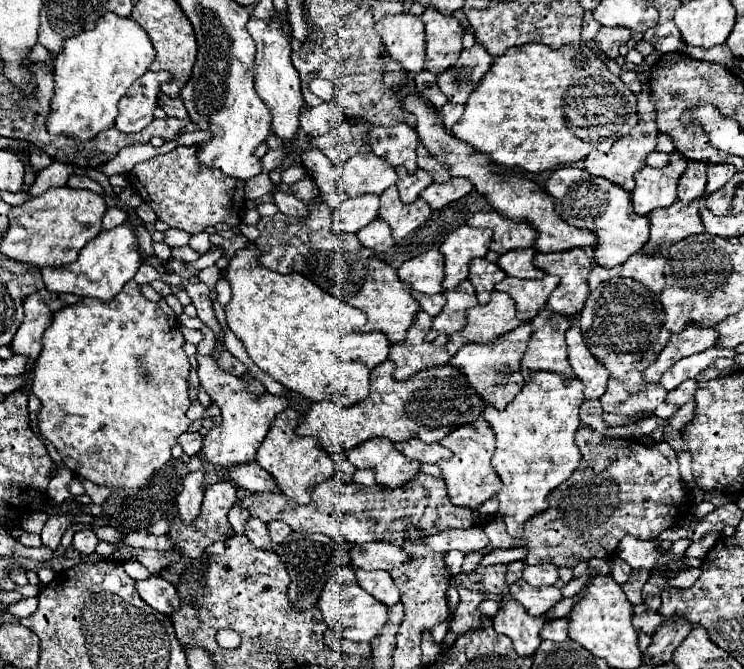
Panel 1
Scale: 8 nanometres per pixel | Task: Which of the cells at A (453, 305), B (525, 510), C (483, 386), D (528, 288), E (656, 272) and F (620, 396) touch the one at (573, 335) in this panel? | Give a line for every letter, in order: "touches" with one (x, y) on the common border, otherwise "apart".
A: apart
B: touches (582, 385)
C: apart
D: apart
E: apart
F: touches (595, 358)

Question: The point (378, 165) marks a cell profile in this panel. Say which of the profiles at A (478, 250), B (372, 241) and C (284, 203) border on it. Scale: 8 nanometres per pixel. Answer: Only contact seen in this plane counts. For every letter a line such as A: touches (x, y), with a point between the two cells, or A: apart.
A: apart
B: apart
C: apart

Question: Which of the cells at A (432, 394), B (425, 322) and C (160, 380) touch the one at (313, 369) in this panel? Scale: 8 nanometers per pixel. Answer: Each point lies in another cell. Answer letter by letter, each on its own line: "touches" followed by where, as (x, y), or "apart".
A: touches (360, 400)
B: touches (388, 351)
C: apart

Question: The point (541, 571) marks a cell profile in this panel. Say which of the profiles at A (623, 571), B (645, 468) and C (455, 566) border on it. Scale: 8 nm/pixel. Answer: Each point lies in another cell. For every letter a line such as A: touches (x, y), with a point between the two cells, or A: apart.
A: apart
B: touches (542, 562)
C: apart

